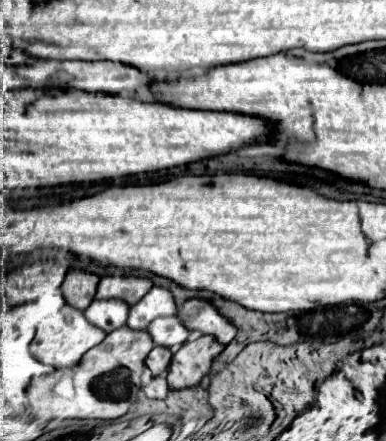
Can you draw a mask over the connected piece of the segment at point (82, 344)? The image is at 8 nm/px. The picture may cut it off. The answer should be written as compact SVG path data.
M64 305L58 313L54 313L52 317L44 319L38 329L36 329L36 335L30 343L30 351L32 355L42 361L42 363L48 363L48 365L54 365L56 369L62 369L62 367L72 367L80 361L80 357L94 345L98 345L102 339L106 337L106 333L102 333L102 329L90 325L90 321L86 321L84 317L84 311L78 311L74 309L72 305Z

